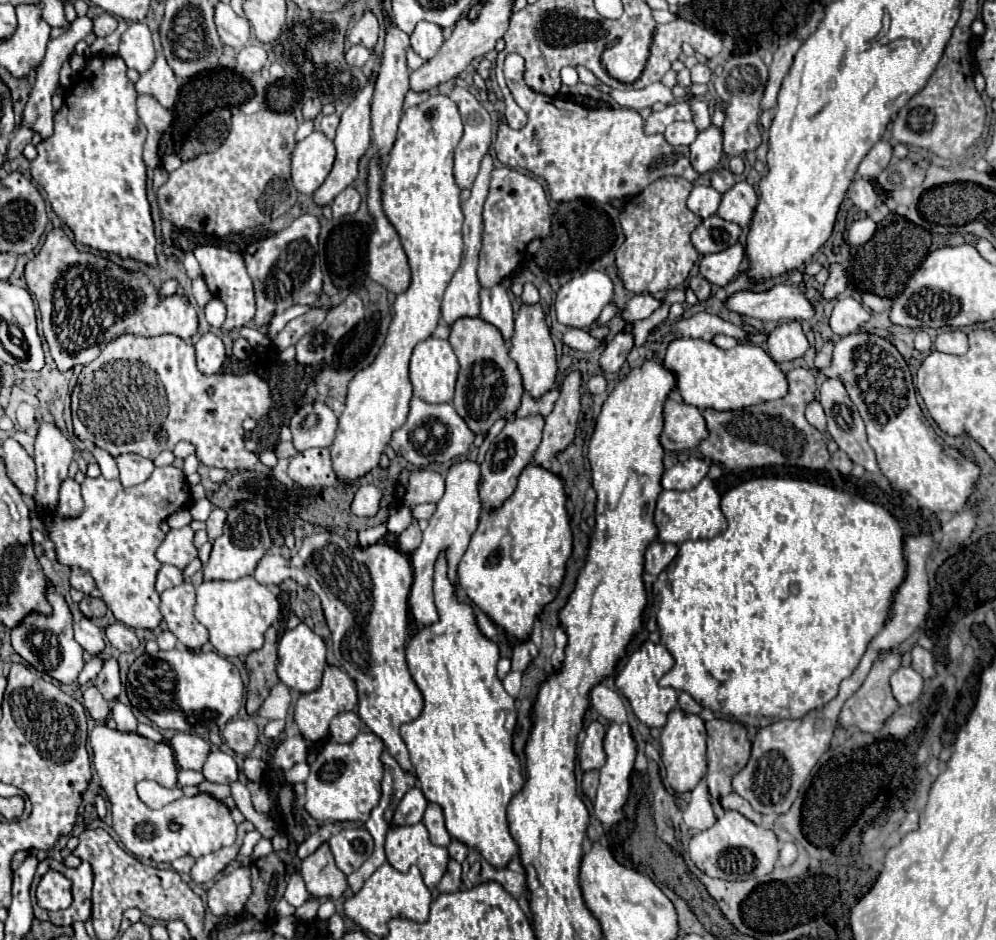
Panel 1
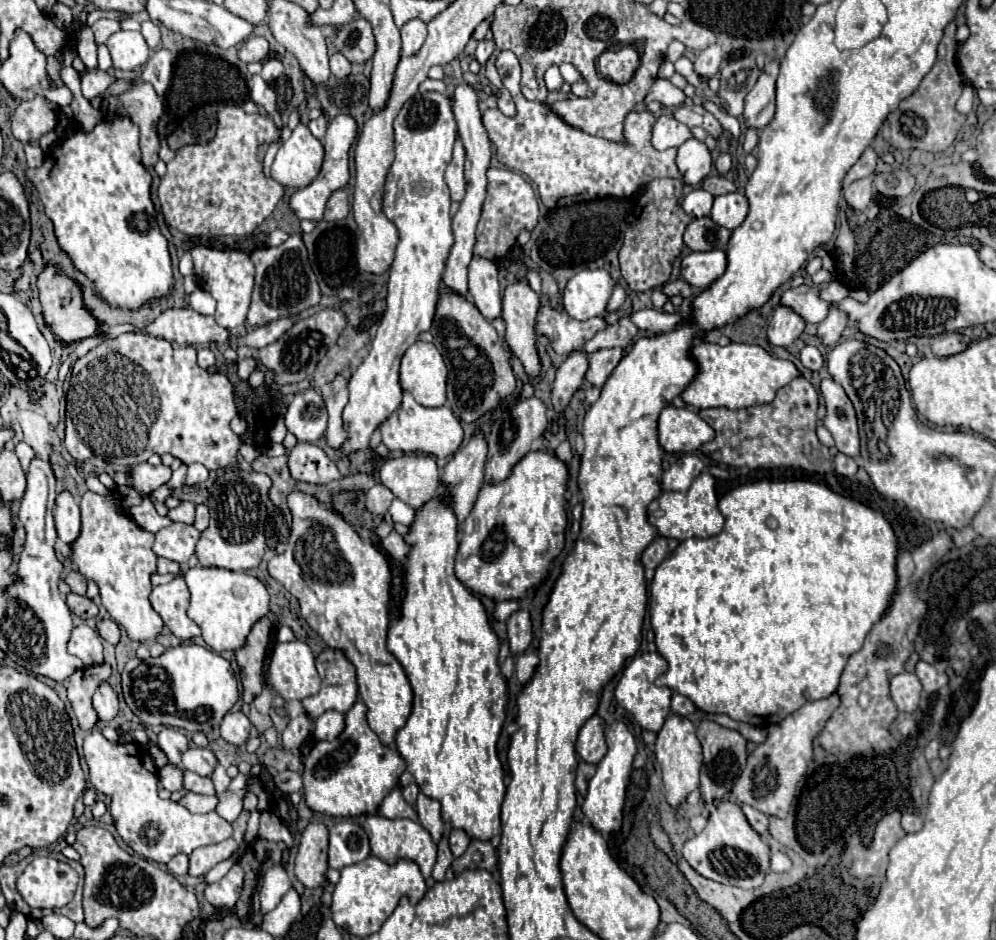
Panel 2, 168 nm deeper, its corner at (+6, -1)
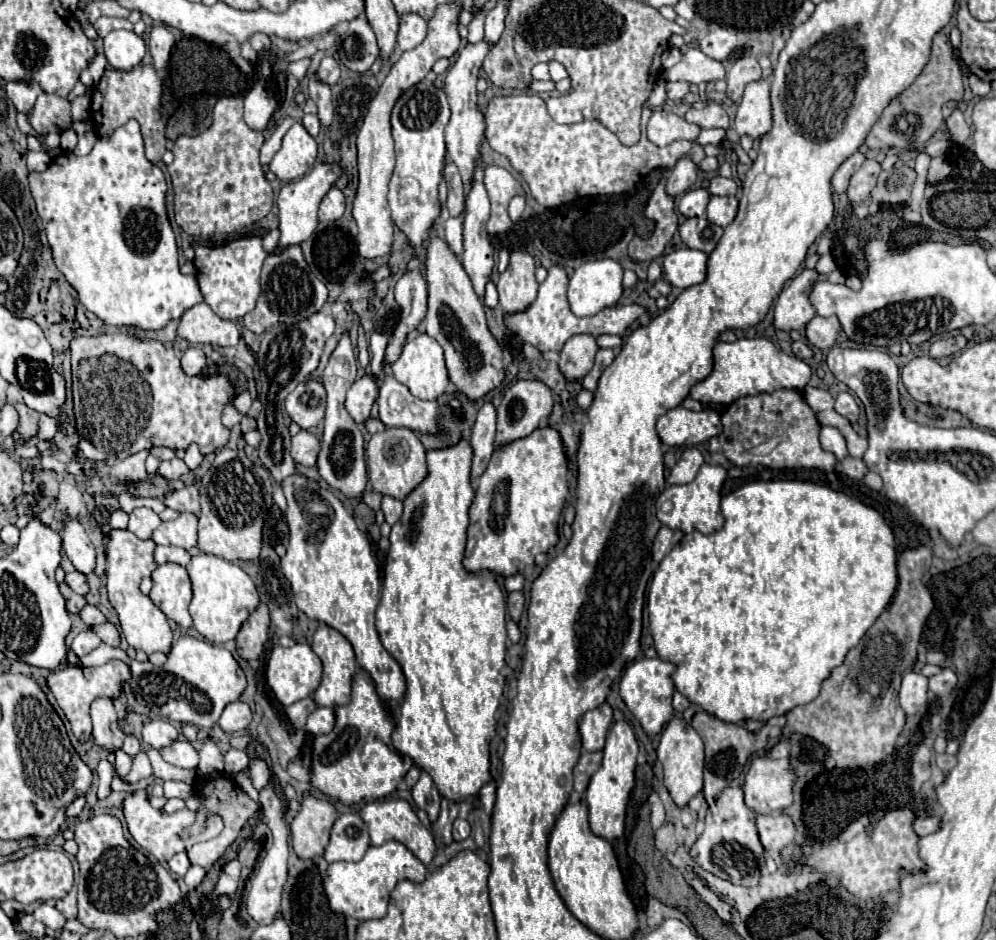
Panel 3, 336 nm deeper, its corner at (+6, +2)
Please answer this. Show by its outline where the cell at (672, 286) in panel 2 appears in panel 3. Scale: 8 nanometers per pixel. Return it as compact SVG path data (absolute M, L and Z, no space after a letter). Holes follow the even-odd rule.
M658 279L650 289L648 289L648 295L650 297L660 297L660 295L670 295L670 291L672 291L672 285L668 283L668 281L664 281L664 279Z

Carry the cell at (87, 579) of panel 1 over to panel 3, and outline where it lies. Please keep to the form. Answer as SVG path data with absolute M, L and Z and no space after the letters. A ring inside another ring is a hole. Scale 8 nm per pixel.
M72 571L72 573L66 573L66 583L70 585L70 589L78 595L86 595L88 593L88 581L86 581L86 575L80 573L80 571Z

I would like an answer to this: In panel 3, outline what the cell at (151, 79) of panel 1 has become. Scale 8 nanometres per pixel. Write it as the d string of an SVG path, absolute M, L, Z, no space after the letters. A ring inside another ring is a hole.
M154 27L152 33L150 33L150 39L148 39L148 49L150 49L150 55L152 55L152 65L156 67L156 71L162 71L166 69L168 65L172 49L176 44L174 35L164 27Z

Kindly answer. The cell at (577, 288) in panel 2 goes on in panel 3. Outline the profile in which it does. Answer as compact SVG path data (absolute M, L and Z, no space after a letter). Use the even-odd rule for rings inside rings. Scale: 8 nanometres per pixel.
M614 259L582 263L568 285L572 313L576 317L588 317L616 305L622 295L622 273L624 269Z

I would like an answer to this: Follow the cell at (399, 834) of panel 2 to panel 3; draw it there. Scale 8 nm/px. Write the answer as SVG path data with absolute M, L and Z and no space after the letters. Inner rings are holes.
M382 799L382 801L370 801L362 807L360 817L364 819L368 833L370 833L370 841L372 845L384 845L388 841L398 841L402 843L406 849L410 849L424 865L428 865L436 853L436 843L434 843L434 835L430 833L430 829L426 829L414 809L410 807L410 803L406 803L404 799Z

